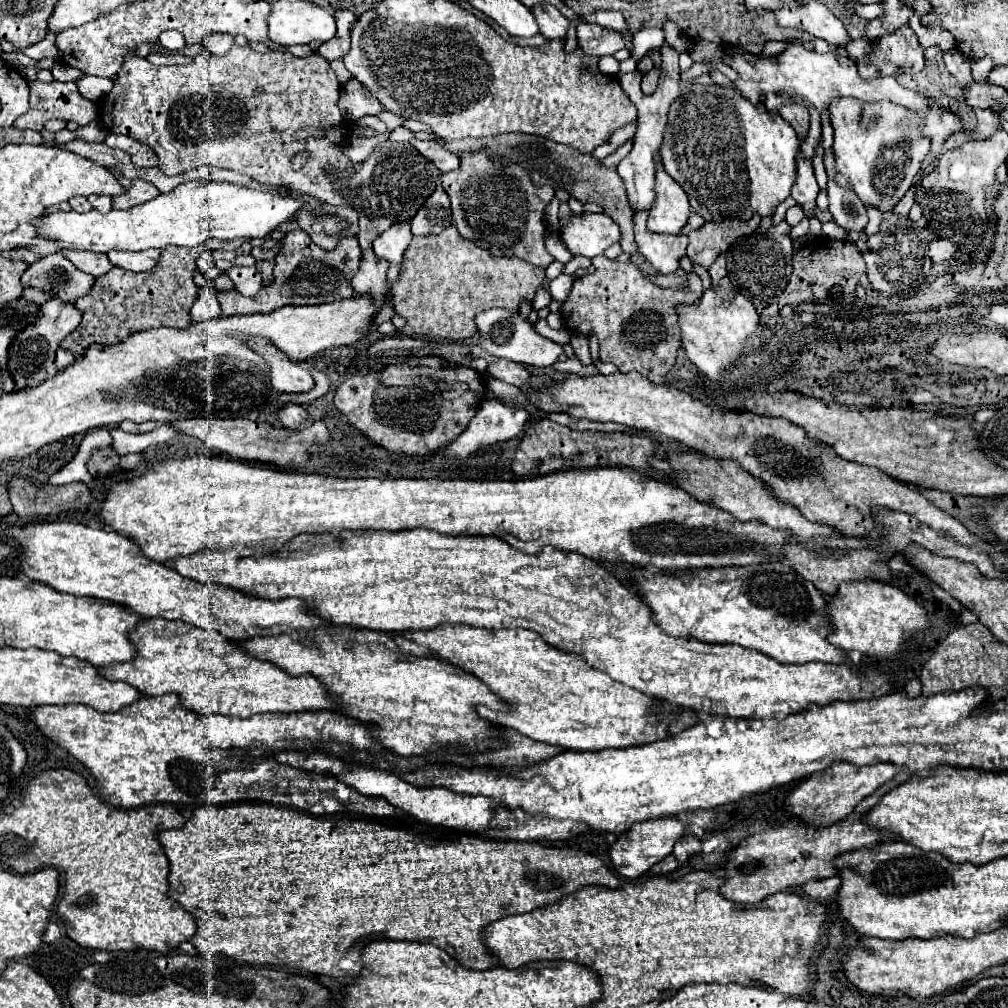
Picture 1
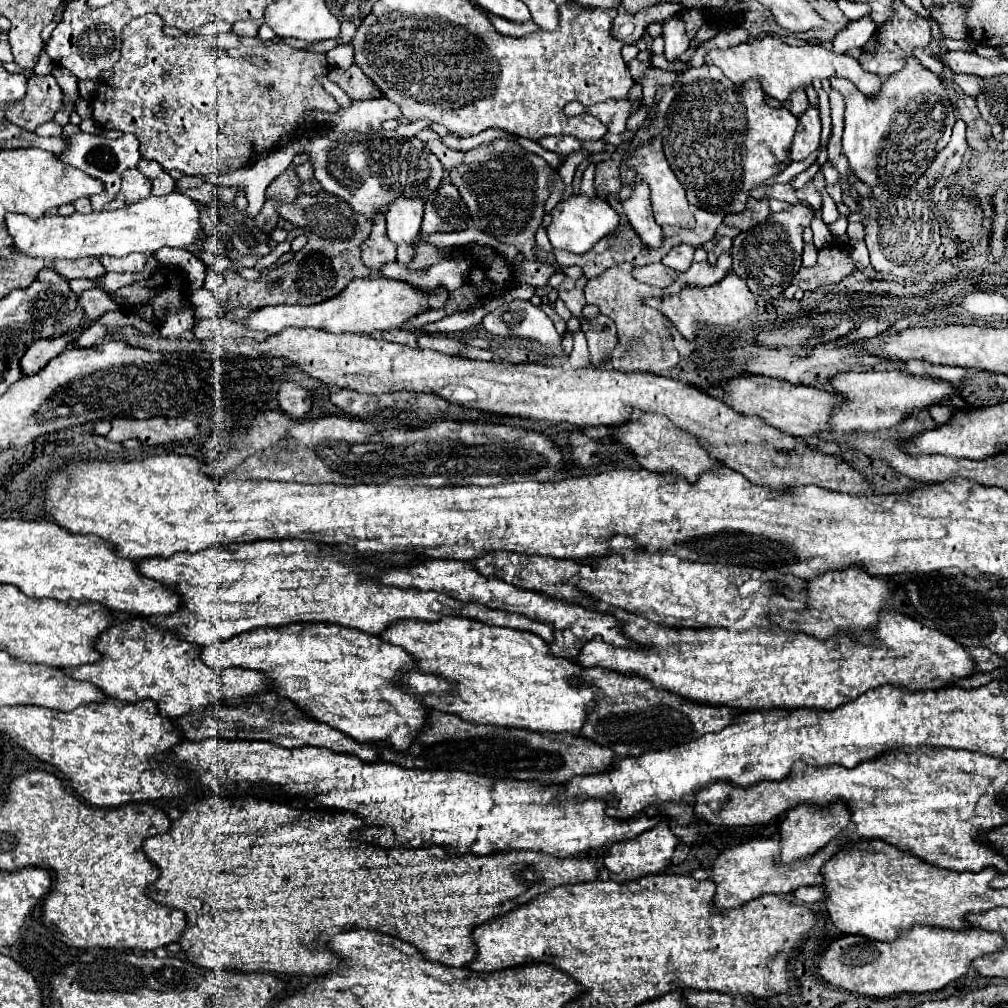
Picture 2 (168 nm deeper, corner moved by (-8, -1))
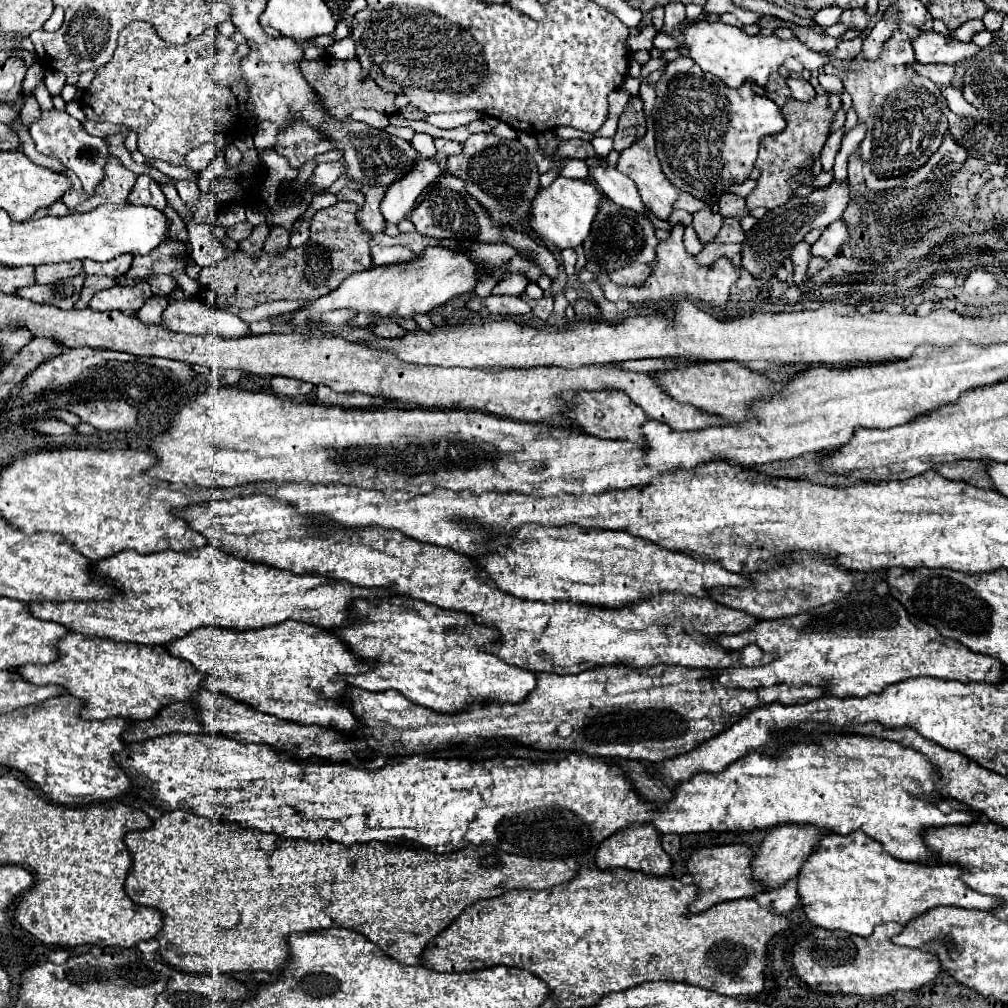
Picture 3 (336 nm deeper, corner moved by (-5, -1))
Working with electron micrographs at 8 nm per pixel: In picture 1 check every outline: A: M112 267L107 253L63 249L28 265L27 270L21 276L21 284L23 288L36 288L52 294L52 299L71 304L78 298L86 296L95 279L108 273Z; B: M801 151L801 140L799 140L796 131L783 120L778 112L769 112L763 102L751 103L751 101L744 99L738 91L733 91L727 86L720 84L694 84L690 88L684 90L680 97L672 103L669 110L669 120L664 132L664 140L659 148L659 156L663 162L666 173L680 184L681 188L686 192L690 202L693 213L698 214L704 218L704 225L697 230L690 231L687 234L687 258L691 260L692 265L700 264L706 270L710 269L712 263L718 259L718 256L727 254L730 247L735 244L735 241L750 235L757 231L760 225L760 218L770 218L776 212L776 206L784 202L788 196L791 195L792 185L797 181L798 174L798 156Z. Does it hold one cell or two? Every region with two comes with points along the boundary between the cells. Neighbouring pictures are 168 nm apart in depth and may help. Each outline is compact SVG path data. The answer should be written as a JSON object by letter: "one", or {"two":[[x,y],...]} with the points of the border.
{"A":{"two":[[63,251],[63,254],[76,267],[85,273],[89,273],[94,279]]},"B":{"two":[[759,218],[755,214],[747,220],[726,218],[718,221],[705,221]]}}

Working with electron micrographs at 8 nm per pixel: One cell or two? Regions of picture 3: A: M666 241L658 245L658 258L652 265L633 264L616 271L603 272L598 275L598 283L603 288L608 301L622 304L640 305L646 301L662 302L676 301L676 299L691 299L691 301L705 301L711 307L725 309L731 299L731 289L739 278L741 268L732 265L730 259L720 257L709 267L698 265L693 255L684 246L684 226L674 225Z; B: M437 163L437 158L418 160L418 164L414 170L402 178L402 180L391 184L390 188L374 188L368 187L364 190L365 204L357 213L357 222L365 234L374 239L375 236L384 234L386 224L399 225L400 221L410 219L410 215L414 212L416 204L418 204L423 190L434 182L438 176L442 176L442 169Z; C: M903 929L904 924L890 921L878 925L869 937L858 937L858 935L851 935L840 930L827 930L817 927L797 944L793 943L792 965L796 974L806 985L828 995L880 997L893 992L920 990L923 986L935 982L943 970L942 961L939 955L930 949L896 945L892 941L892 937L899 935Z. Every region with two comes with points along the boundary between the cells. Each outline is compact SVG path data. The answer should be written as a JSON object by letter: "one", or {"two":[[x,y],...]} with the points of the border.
{"A":{"two":[[651,265],[650,274],[638,286],[616,284],[607,277],[607,272]]},"B":{"two":[[386,188],[379,204],[379,210],[386,223]]},"C":"one"}

